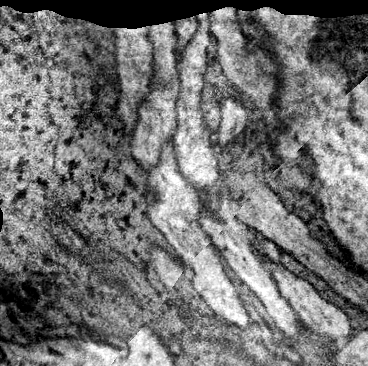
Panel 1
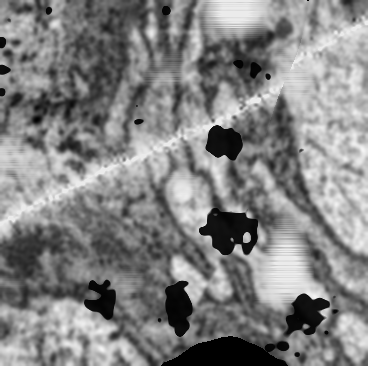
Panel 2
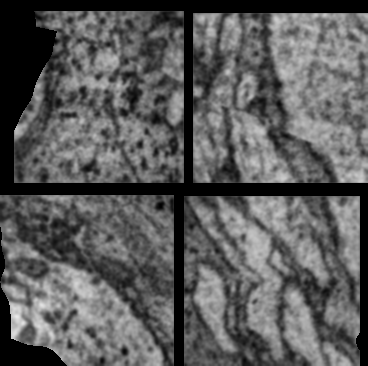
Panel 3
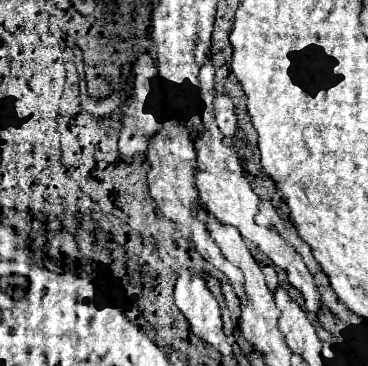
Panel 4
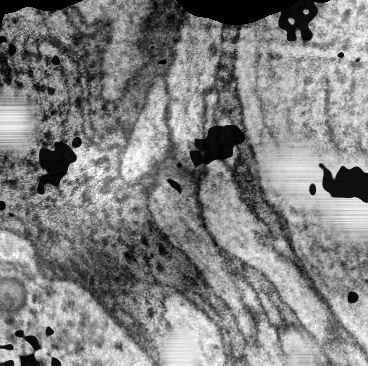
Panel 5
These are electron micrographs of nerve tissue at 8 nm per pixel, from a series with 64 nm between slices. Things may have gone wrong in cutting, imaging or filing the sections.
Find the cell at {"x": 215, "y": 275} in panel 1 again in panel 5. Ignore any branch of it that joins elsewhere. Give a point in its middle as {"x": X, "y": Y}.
{"x": 196, "y": 333}

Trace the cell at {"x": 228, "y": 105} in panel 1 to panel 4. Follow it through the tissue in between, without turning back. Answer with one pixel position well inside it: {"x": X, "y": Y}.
{"x": 227, "y": 121}

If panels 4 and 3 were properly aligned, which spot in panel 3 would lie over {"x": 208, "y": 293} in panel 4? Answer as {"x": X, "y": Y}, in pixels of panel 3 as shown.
{"x": 220, "y": 294}

